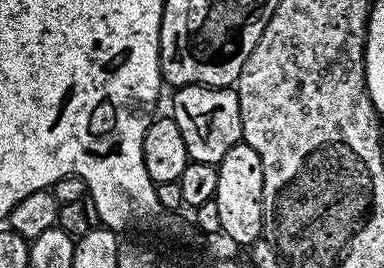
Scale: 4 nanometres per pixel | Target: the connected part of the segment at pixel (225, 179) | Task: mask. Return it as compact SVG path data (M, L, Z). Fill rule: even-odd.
M242 140L225 153L223 160L217 166L217 175L219 184L215 200L219 204L221 234L245 248L252 247L263 234L261 220L263 160L259 160L259 152L255 152L255 148L251 148Z

